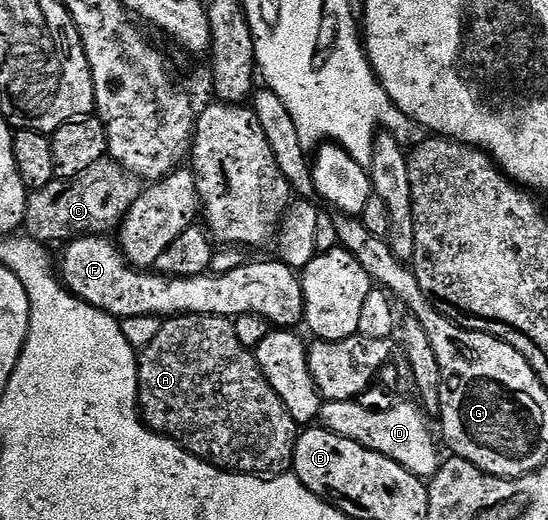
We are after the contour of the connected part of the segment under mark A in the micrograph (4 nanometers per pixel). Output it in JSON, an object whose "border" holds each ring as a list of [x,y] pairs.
{"border":[[[181,314],[165,319],[154,340],[139,353],[136,382],[138,385],[138,407],[144,423],[152,431],[176,441],[190,454],[197,456],[199,460],[205,460],[206,463],[212,464],[216,468],[223,468],[225,472],[243,472],[245,474],[280,474],[291,465],[292,456],[296,453],[296,437],[298,435],[296,420],[290,414],[290,410],[286,410],[282,398],[278,398],[274,386],[270,386],[270,382],[262,374],[255,351],[242,346],[242,342],[238,342],[238,334],[234,334],[234,323],[229,317]]]}

